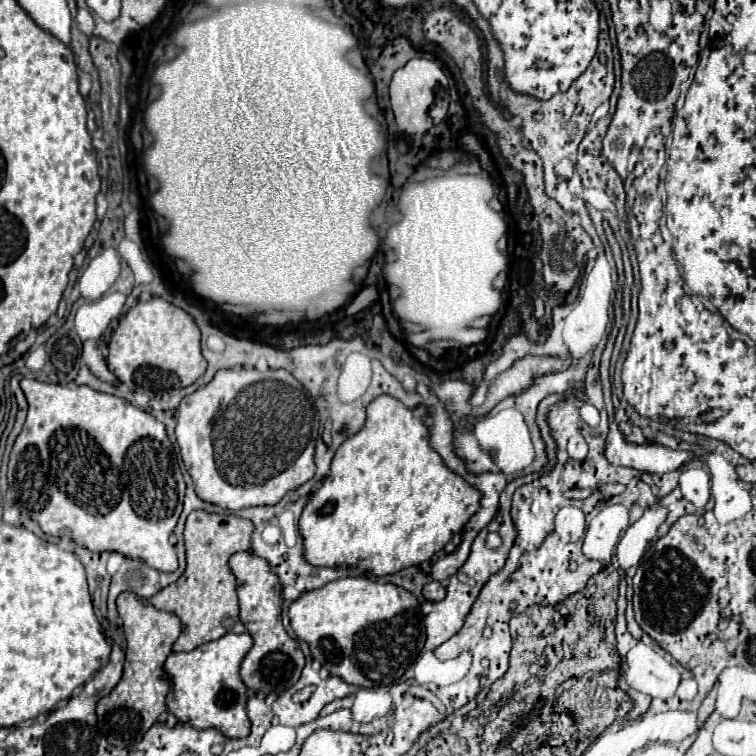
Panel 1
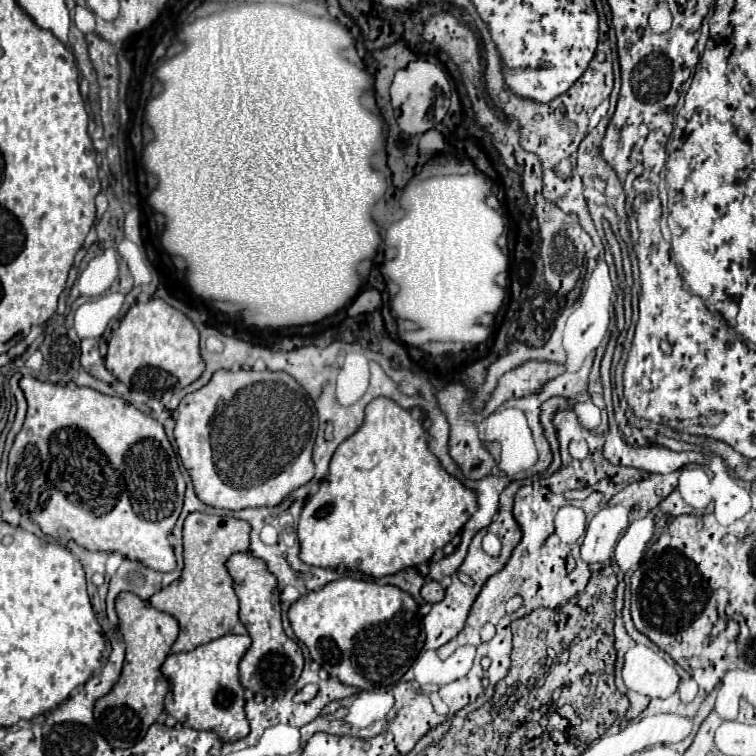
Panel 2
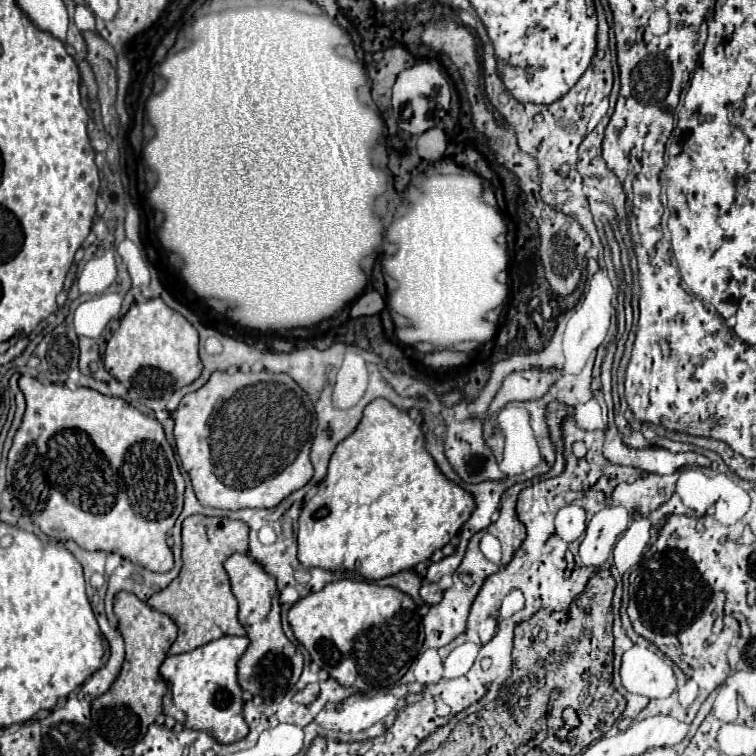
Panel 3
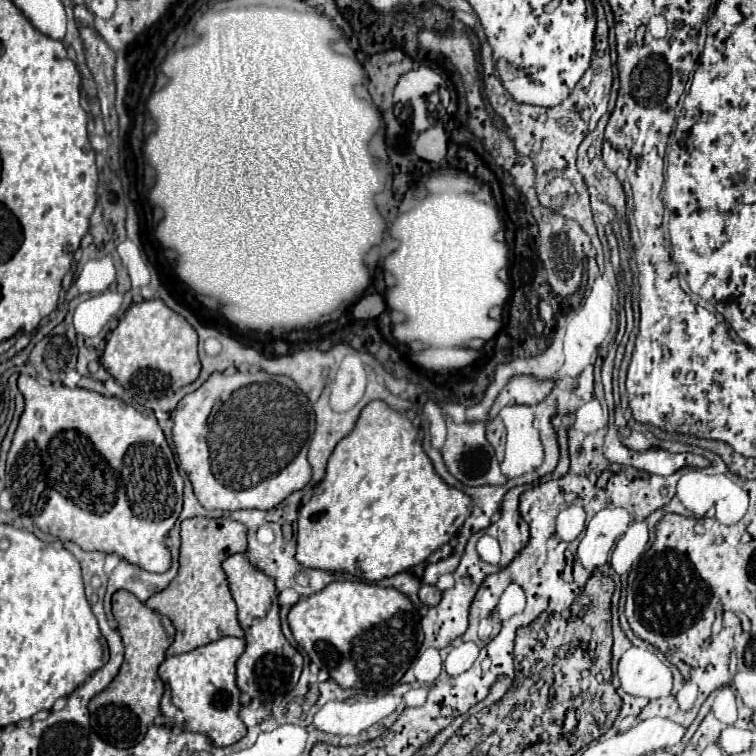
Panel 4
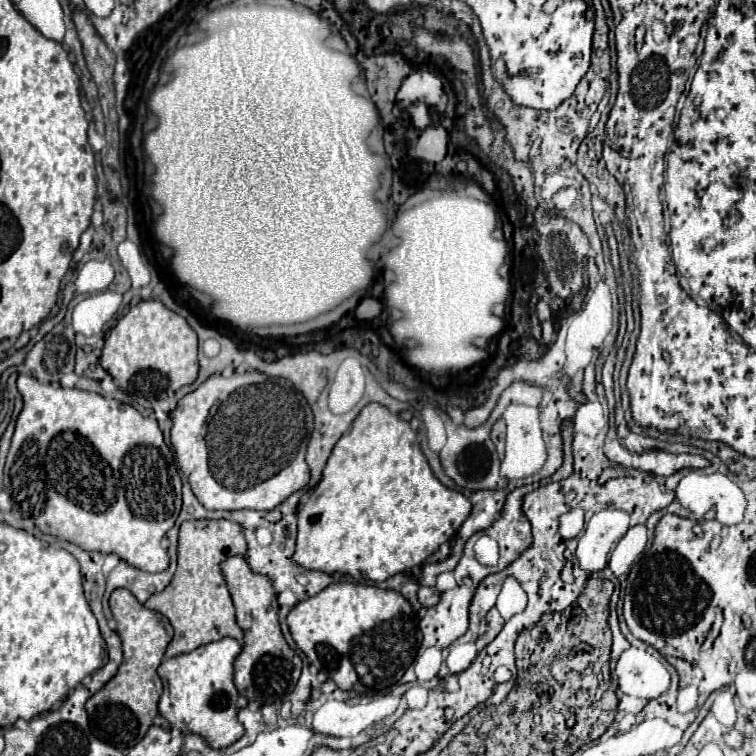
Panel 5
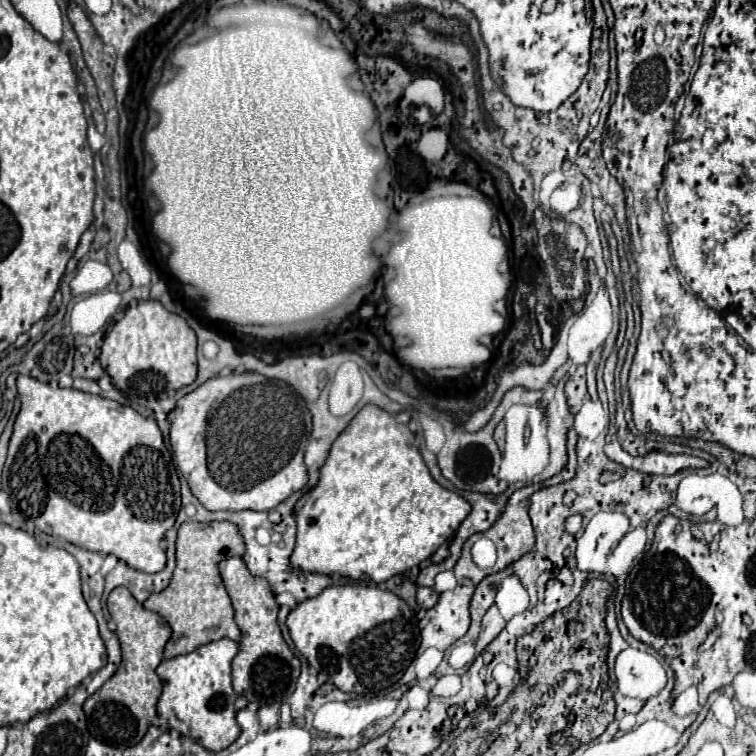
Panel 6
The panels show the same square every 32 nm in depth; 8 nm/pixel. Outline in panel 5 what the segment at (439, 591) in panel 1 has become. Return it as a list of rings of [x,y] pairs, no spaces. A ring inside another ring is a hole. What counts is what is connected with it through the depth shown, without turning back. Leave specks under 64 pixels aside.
[[[420,586],[418,590],[418,602],[424,606],[424,608],[430,608],[430,606],[436,606],[440,600],[440,592],[436,588],[430,588],[430,586]]]

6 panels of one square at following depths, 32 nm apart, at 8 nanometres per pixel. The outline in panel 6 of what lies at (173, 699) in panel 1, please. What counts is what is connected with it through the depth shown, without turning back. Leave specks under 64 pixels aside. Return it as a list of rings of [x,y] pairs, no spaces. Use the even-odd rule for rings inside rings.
[[[222,638],[206,646],[196,648],[190,654],[162,660],[156,674],[162,680],[162,696],[158,698],[156,710],[160,718],[168,720],[168,726],[180,734],[198,740],[206,750],[220,752],[228,748],[238,736],[240,726],[236,724],[236,692],[230,680],[230,664],[238,652],[238,644]]]

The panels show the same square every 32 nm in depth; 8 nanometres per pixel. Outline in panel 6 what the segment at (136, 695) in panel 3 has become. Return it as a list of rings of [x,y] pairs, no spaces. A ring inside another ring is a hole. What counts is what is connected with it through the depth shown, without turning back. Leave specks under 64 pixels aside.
[[[122,586],[110,592],[106,606],[110,618],[116,622],[116,636],[122,648],[122,662],[116,674],[84,702],[82,710],[86,714],[88,732],[98,742],[114,748],[130,748],[144,738],[148,726],[156,718],[156,702],[162,694],[162,682],[156,676],[156,666],[162,662],[162,652],[172,630],[160,614],[146,610]]]

